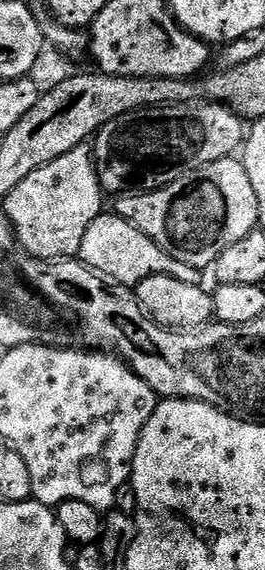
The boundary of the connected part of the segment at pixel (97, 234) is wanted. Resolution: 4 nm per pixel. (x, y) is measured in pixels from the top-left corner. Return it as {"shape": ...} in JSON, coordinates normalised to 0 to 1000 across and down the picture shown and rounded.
{"shape":[[[389,374],[347,395],[332,395],[332,409],[317,409],[317,423],[302,430],[291,453],[355,475],[374,475],[404,489],[434,489],[442,496],[506,507],[528,493],[577,482],[664,486],[664,493],[698,493],[706,500],[751,500],[766,495],[766,477],[725,465],[694,465],[694,458],[664,458],[589,423],[562,419],[506,391],[468,388],[426,374]]]}

